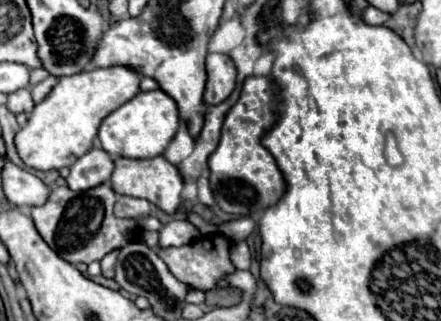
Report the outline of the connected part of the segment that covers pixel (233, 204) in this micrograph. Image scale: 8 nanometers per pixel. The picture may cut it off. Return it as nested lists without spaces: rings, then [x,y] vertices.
[[[250,76],[244,80],[238,102],[230,108],[224,120],[224,132],[216,152],[208,158],[210,186],[216,204],[234,216],[248,216],[256,210],[266,210],[276,204],[286,192],[286,180],[270,152],[262,146],[262,136],[270,132],[278,116],[272,106],[272,82],[268,76]]]

